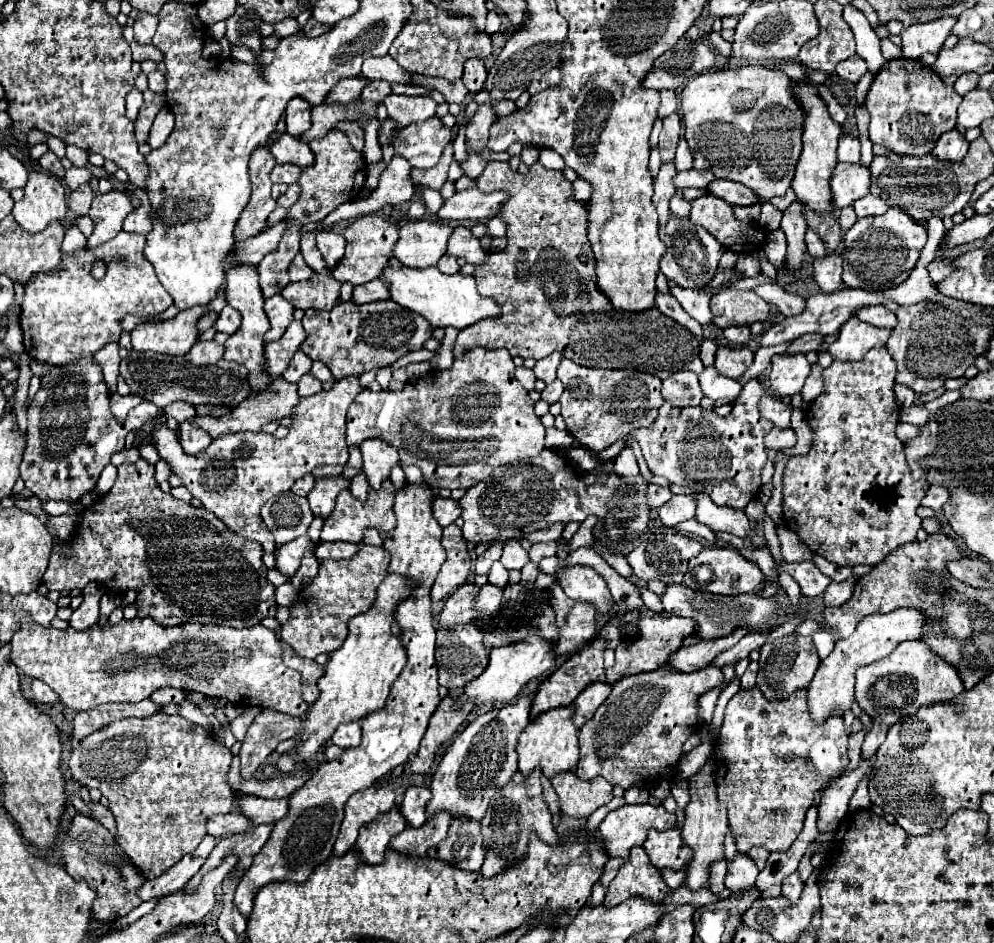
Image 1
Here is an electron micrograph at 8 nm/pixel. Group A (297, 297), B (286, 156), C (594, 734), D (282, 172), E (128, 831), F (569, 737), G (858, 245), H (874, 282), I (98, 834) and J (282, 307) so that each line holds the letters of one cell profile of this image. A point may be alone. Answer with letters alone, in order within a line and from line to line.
A
B
C
D
E
F
G H
I
J

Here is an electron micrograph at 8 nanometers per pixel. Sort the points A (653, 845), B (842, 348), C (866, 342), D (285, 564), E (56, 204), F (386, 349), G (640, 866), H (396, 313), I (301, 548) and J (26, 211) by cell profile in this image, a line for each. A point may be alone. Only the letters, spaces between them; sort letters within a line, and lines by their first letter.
A
B C
D I
E J
F H
G

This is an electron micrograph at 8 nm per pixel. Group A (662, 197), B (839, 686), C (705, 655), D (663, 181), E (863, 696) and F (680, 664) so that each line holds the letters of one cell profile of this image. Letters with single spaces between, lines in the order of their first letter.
A D
B
C F
E

